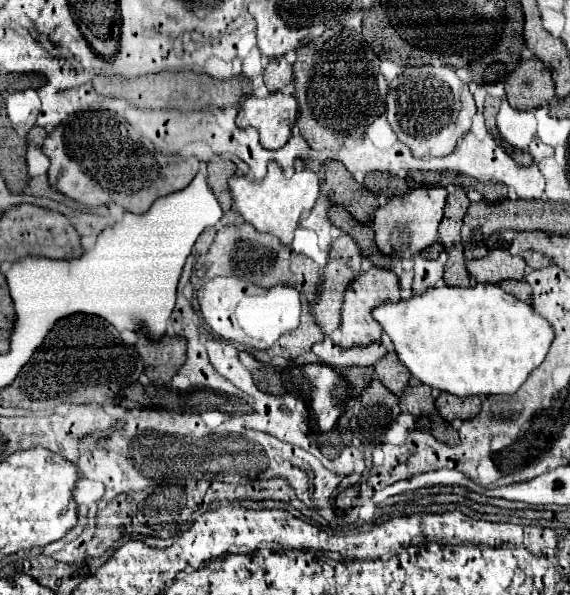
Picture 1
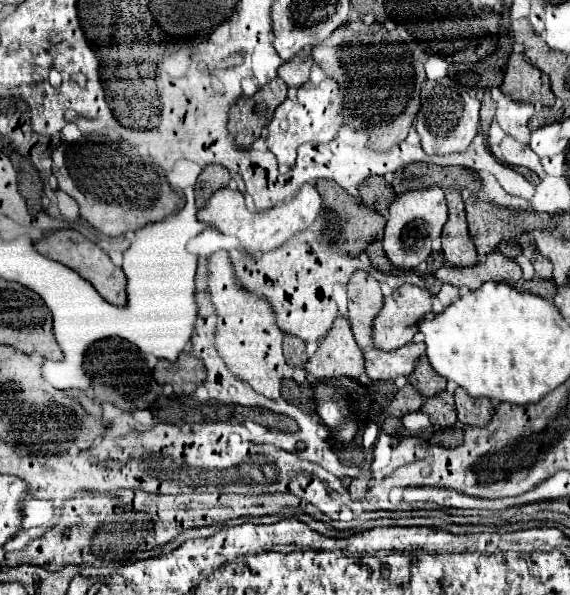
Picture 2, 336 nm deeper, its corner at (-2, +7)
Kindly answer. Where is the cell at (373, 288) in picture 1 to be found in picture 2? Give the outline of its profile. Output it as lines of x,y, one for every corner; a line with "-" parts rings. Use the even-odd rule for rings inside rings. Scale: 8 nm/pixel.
402,285
390,297
384,299
384,307
380,315
374,319
374,347
382,351
394,351
408,345
412,337
418,333
418,323
430,315
432,315
430,293
416,285

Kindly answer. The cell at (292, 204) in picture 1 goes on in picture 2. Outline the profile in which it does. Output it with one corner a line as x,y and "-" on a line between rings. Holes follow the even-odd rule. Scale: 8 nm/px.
310,183
302,185
302,189
296,193
296,197
292,197
292,199
284,201
282,205
278,205
274,209
268,209
264,213
248,211
248,207
244,203
244,195
240,191
232,191
232,189
224,187
224,189
216,191
210,197
210,201
196,215
198,215
198,221
202,221
204,225
220,231
222,235
236,237
240,241
240,247
248,255
258,255
258,253
266,253
266,251
272,251
272,249
280,247
294,233
300,233
306,227
310,227
320,213
320,205
322,205
320,193

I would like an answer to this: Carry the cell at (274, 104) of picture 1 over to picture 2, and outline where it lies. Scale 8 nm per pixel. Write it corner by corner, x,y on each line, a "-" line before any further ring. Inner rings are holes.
334,77
324,79
324,85
302,85
296,99
286,99
274,113
268,125
268,149
276,155
280,173
288,173
296,163
296,149
308,141
332,141
336,133
346,125
344,117
344,97
340,85

